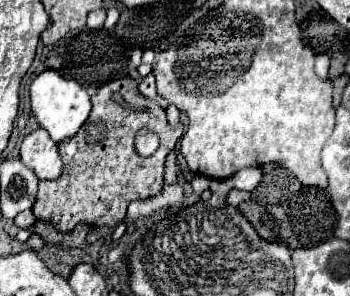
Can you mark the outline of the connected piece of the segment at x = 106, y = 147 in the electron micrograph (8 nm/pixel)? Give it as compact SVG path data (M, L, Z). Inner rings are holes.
M130 76L106 82L92 96L92 112L90 112L90 118L86 120L86 124L80 128L80 132L74 138L62 140L58 144L58 150L64 160L64 172L58 180L40 180L38 200L32 208L32 212L38 216L38 220L52 222L62 232L70 232L76 224L88 224L92 230L116 226L118 222L124 220L126 208L132 200L148 198L148 196L158 194L162 190L162 186L164 186L164 160L166 160L168 152L174 150L182 132L184 132L184 124L180 122L174 128L168 126L166 110L158 102L144 98L136 88L136 80L132 80ZM140 128L150 128L160 134L160 146L148 158L140 156L134 148L134 136Z

